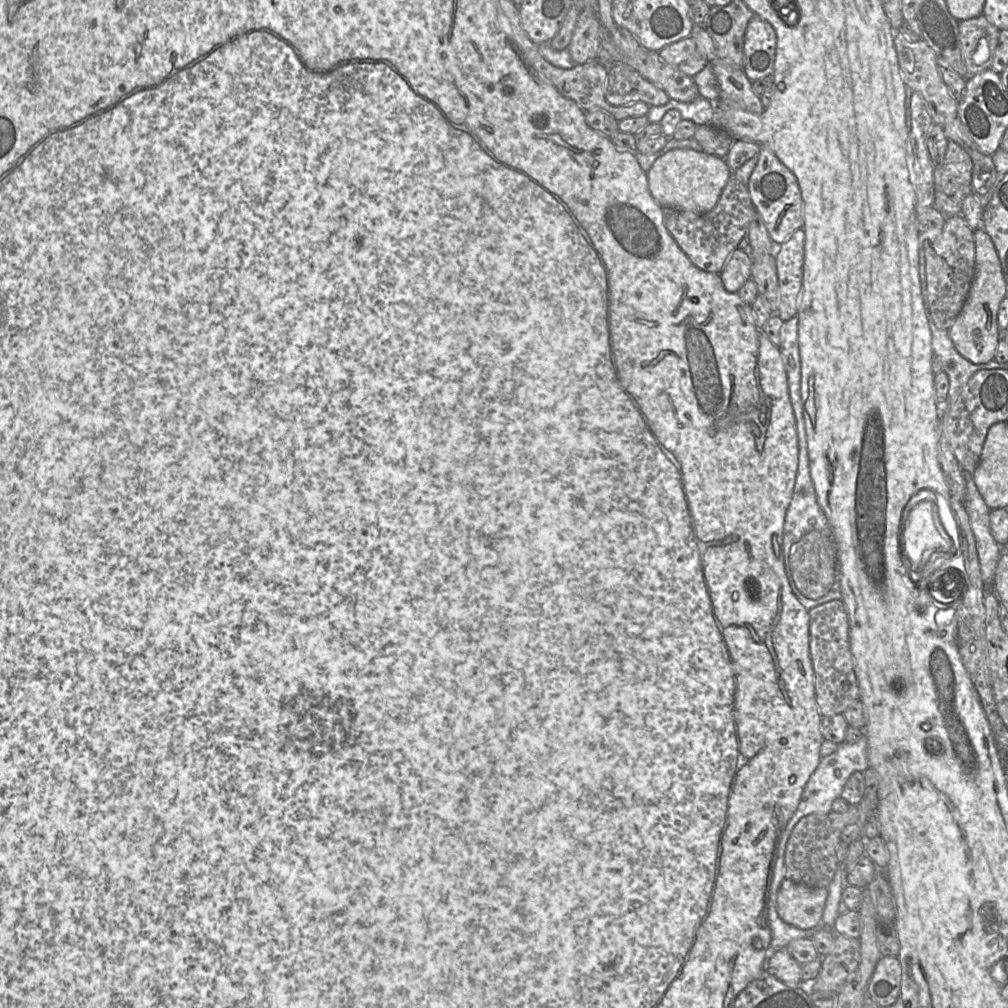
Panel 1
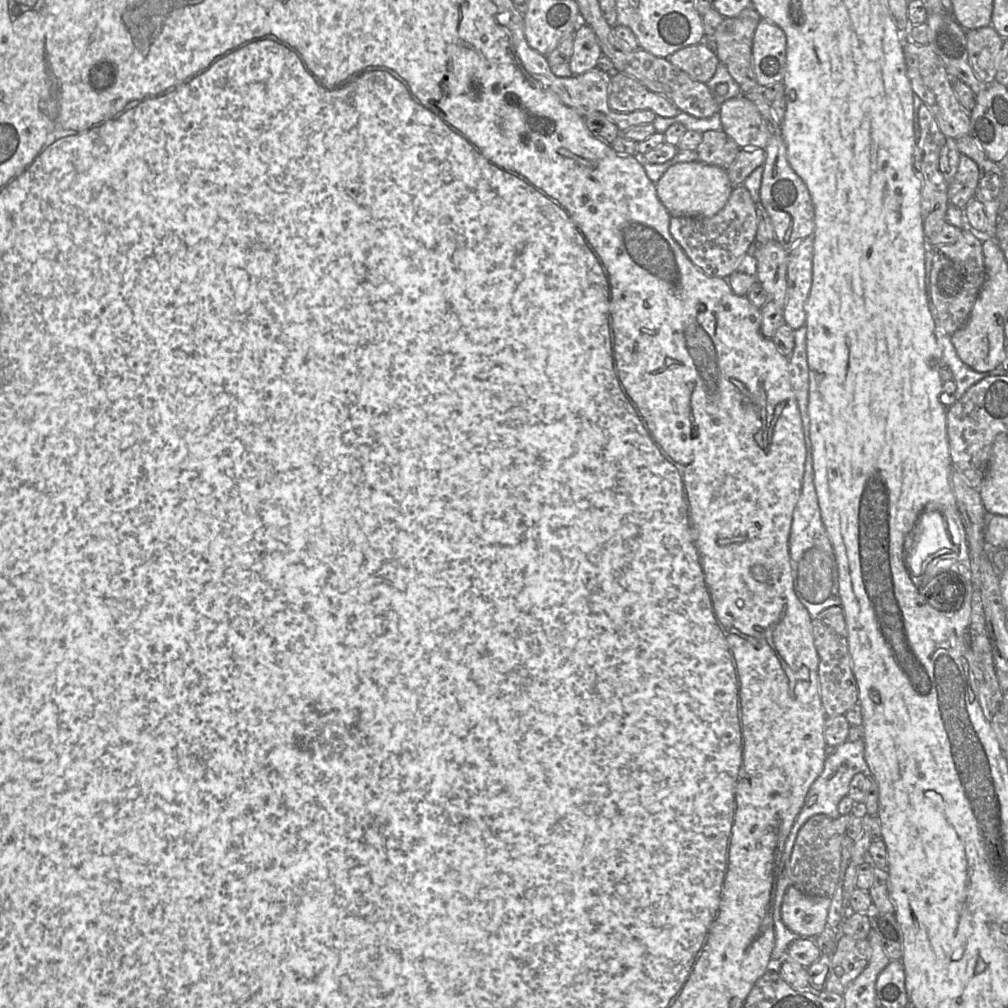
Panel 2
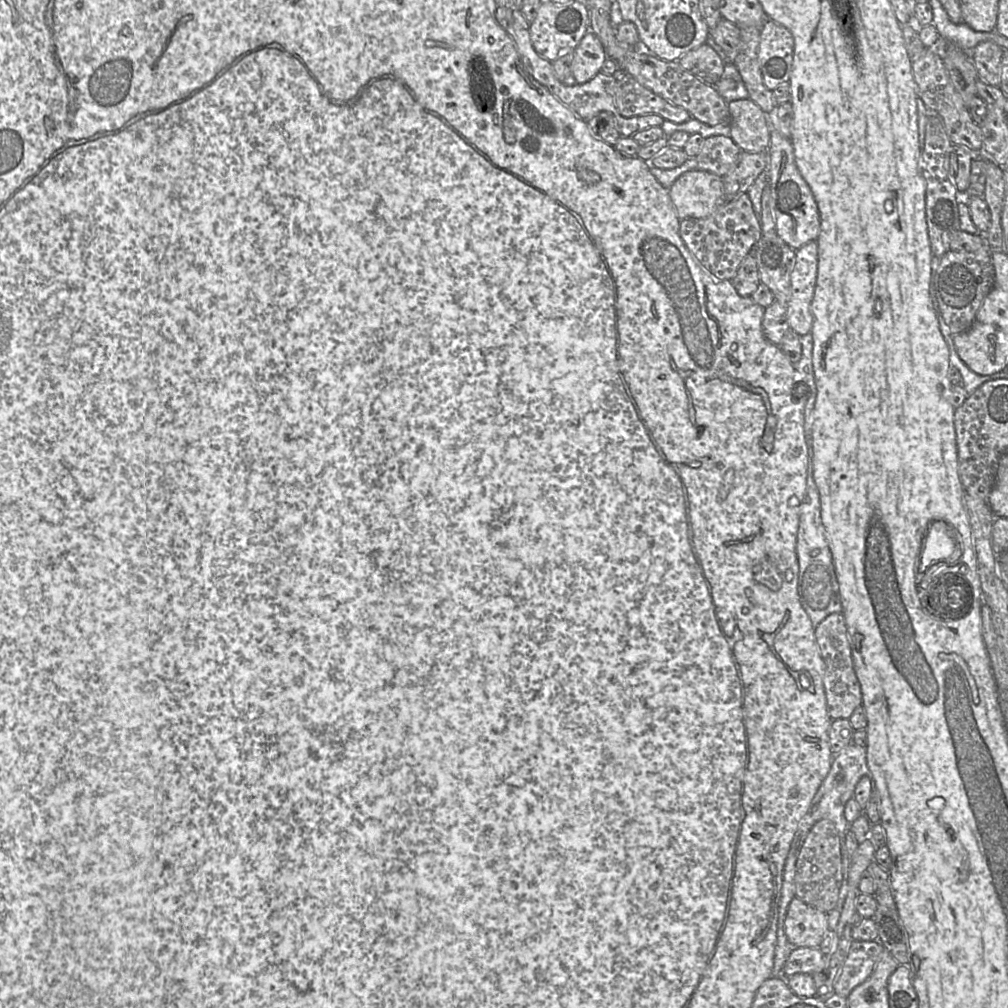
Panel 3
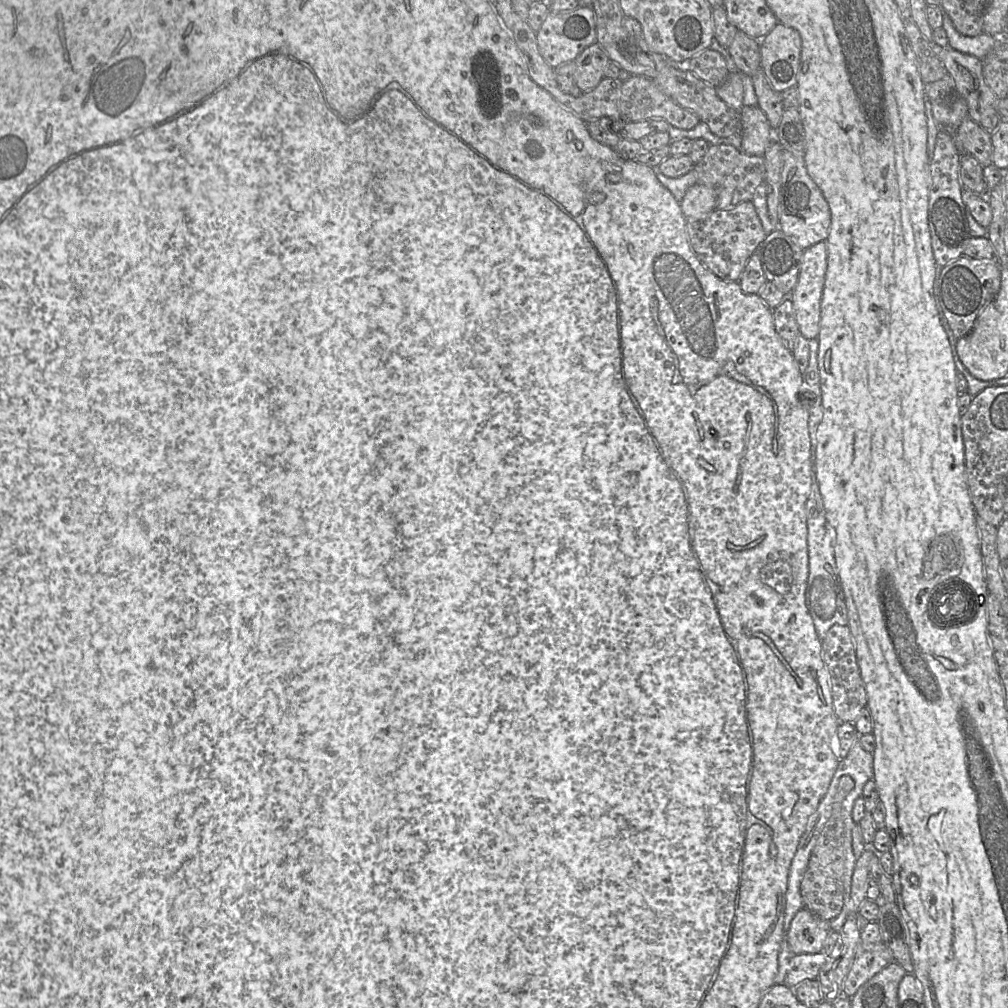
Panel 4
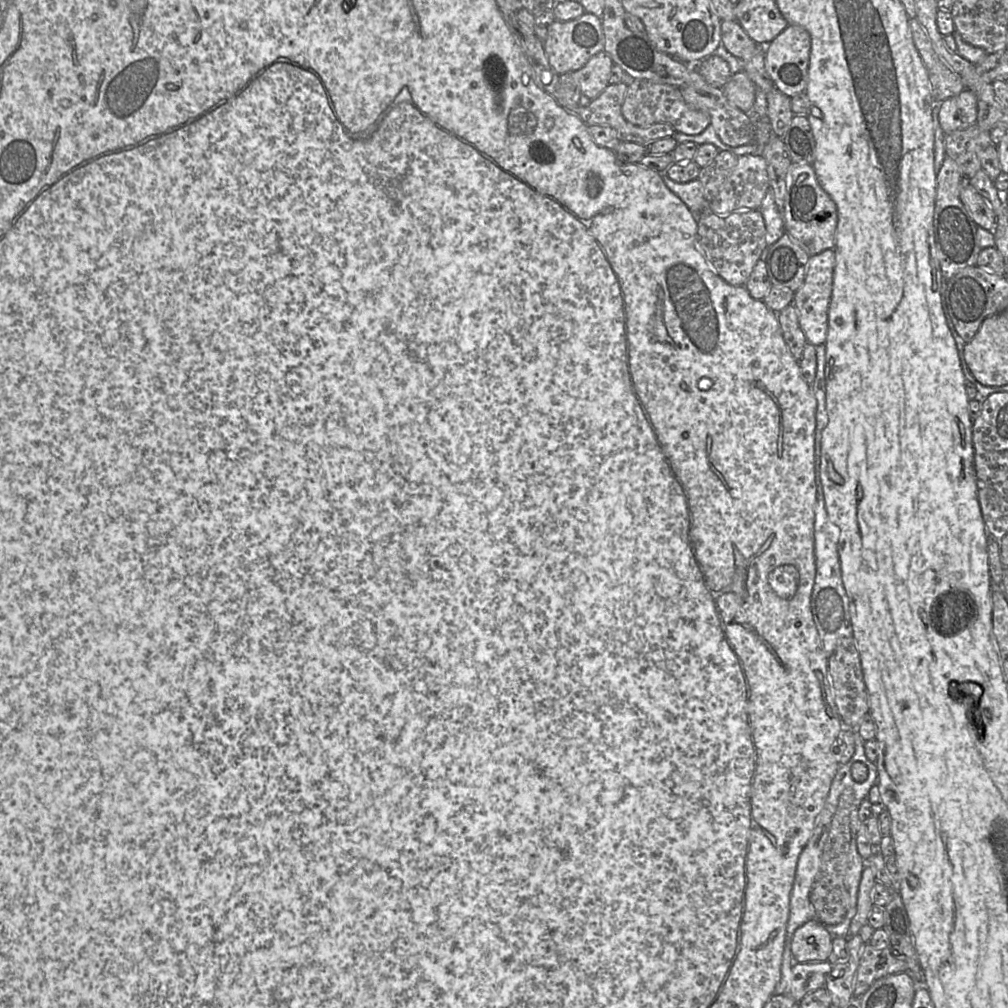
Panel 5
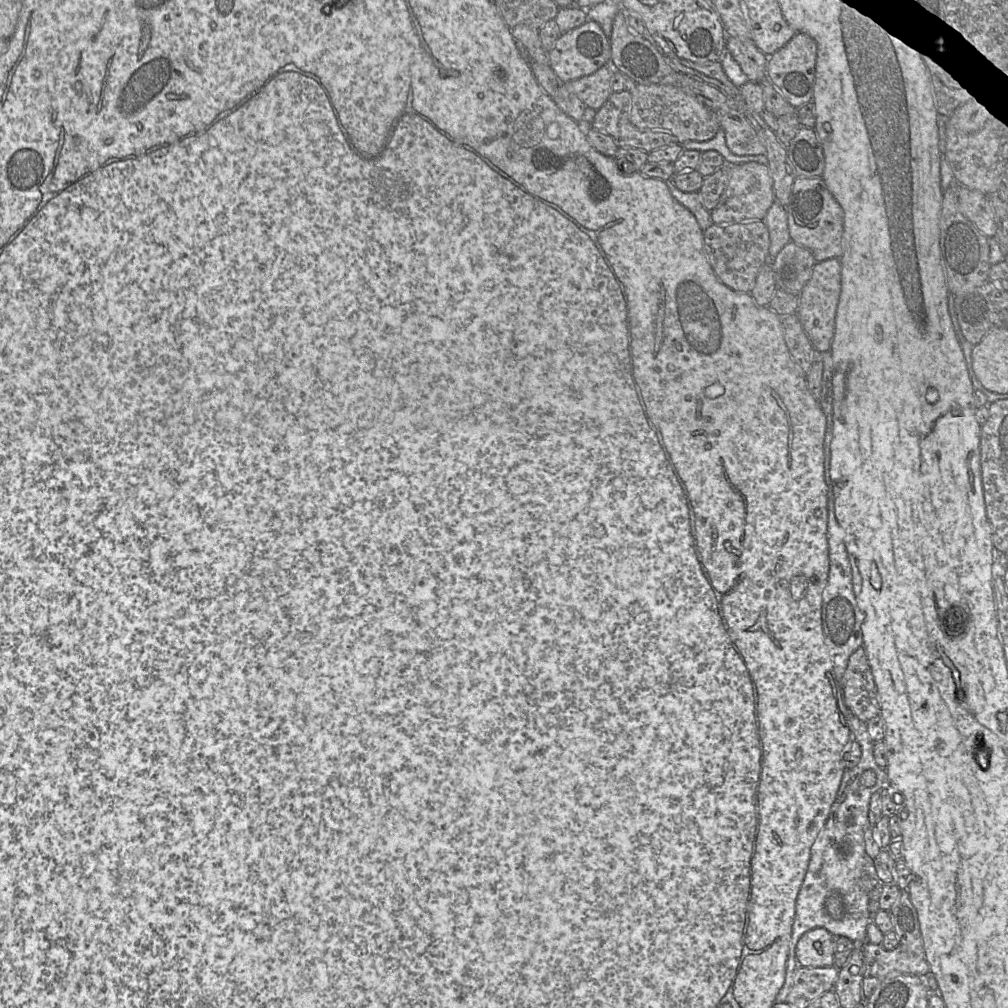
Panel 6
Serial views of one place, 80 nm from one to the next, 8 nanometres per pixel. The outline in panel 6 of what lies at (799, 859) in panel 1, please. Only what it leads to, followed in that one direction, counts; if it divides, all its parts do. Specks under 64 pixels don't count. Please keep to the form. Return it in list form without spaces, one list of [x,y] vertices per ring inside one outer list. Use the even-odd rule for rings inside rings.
[[[847,710],[847,724],[852,738],[861,747],[861,758],[855,767],[844,771],[828,819],[811,848],[808,868],[796,900],[785,984],[777,995],[777,1002],[786,1000],[794,972],[801,966],[797,961],[795,949],[799,938],[807,931],[825,928],[834,937],[845,936],[856,944],[867,943],[866,930],[872,922],[873,914],[869,895],[873,884],[875,885],[871,858],[865,851],[869,803],[875,792],[889,784],[886,769],[875,762],[874,741],[868,734],[866,723]]]

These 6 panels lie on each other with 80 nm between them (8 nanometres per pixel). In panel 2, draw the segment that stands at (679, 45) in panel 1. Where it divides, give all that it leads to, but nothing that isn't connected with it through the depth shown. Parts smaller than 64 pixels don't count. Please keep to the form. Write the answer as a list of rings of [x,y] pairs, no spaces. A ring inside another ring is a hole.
[[[706,43],[682,48],[666,58],[699,82],[707,83],[715,74],[719,60]]]

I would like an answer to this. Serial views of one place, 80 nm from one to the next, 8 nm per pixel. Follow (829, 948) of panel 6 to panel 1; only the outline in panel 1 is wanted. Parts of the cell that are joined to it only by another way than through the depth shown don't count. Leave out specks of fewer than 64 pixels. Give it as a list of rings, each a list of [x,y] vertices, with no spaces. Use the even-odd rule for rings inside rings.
[[[784,879],[776,896],[779,917],[800,929],[823,925],[822,916],[827,895],[827,888],[810,888]]]

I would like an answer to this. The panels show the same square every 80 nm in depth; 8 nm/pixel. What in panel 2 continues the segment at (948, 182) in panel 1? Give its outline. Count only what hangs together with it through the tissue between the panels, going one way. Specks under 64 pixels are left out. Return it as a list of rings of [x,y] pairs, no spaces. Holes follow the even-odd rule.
[[[961,154],[957,171],[948,185],[950,205],[964,208],[968,201],[975,197],[979,180],[977,163],[965,154]]]

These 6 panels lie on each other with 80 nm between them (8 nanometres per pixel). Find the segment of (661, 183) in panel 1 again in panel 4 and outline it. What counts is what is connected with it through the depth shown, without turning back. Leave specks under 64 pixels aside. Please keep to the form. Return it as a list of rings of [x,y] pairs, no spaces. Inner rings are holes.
[[[705,185],[691,186],[679,202],[686,221],[705,218],[716,209],[717,189]]]

